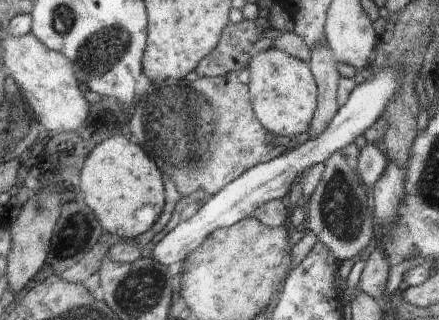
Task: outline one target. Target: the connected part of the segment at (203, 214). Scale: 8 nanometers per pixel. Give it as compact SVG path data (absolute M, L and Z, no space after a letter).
M385 68L374 72L371 80L364 80L361 84L355 85L349 100L339 107L337 114L321 134L314 138L305 137L298 148L257 164L249 171L243 172L233 182L226 184L221 191L210 195L191 218L181 221L155 244L149 258L163 266L178 268L186 256L190 255L214 230L229 228L245 217L253 217L255 210L265 202L283 198L288 194L293 182L312 166L324 163L335 151L341 151L341 148L354 142L357 136L363 135L369 126L373 126L377 119L385 115L387 104L390 104L399 86L402 86L399 72L397 68Z

